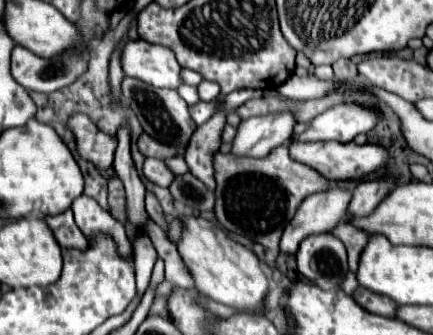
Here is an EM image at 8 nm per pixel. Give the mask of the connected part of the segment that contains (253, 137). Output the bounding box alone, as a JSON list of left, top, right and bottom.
[230,114,292,158]

